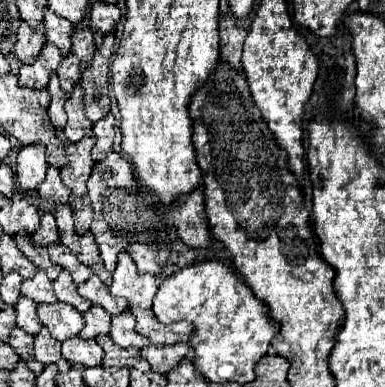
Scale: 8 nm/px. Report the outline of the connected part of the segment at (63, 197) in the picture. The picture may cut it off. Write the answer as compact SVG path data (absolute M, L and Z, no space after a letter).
M50 166L46 172L46 180L38 186L38 194L42 200L46 200L50 204L68 204L70 190L62 184L58 170Z

